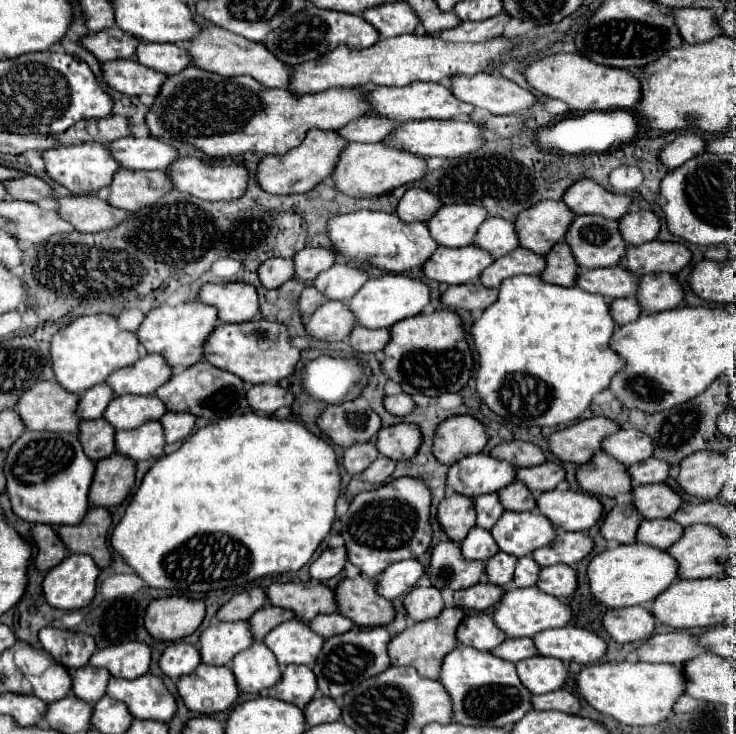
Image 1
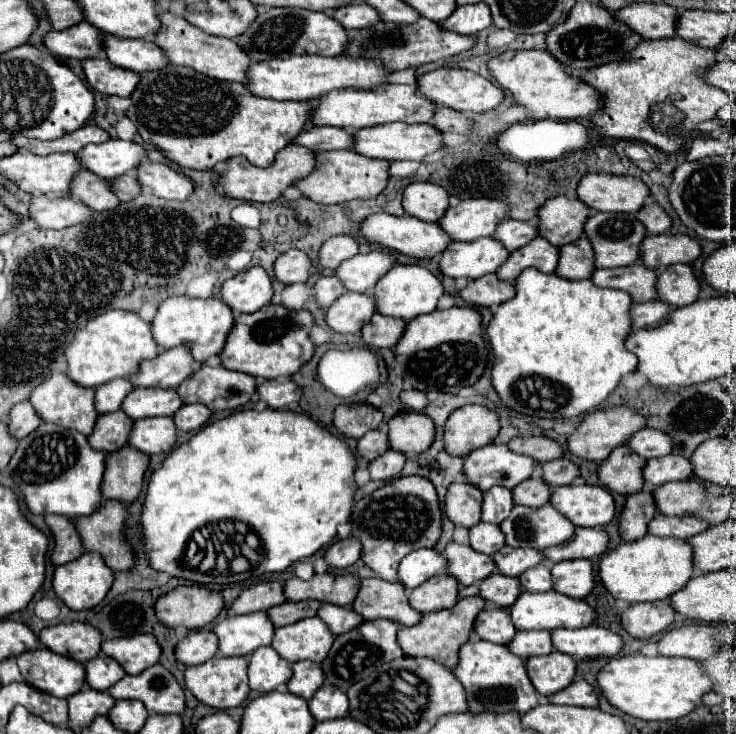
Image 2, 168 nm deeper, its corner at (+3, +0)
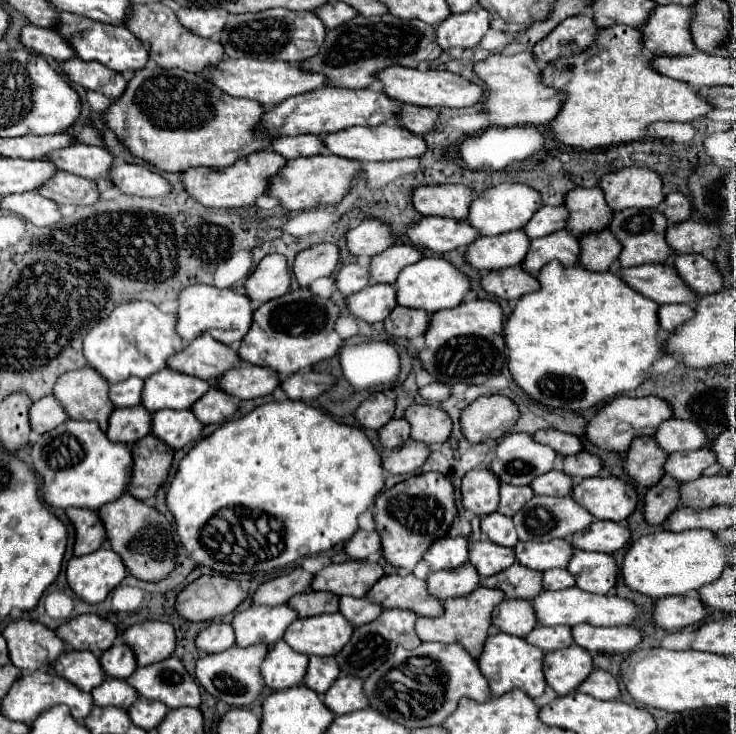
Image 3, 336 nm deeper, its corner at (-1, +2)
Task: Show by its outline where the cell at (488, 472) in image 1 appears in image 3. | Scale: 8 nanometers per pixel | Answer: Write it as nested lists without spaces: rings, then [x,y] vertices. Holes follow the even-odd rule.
[[[510,433],[498,447],[490,471],[498,475],[502,483],[530,485],[538,475],[552,469],[556,451],[544,443],[538,443],[528,433]]]

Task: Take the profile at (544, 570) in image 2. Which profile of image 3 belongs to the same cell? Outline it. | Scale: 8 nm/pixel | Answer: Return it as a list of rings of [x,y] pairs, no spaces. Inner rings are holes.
[[[548,569],[544,573],[544,589],[568,589],[574,587],[576,581],[566,569]]]

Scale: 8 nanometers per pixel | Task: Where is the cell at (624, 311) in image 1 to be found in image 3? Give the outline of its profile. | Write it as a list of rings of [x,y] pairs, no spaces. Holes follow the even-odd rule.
[[[662,305],[658,311],[660,327],[668,333],[674,333],[674,329],[684,325],[684,321],[692,317],[692,313],[694,309],[690,305]]]

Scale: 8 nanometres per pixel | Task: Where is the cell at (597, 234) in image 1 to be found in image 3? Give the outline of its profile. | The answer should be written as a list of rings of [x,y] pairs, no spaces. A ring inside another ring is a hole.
[[[624,209],[614,215],[614,221],[608,227],[616,239],[622,243],[622,253],[618,257],[622,267],[636,267],[644,263],[666,263],[672,257],[672,249],[666,243],[668,219],[658,209]]]

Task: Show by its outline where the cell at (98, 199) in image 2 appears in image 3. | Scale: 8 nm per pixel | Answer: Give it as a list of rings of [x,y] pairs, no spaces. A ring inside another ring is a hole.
[[[58,171],[52,179],[40,185],[38,193],[44,195],[46,199],[52,199],[54,203],[72,203],[72,205],[92,205],[100,197],[96,181],[64,171]]]

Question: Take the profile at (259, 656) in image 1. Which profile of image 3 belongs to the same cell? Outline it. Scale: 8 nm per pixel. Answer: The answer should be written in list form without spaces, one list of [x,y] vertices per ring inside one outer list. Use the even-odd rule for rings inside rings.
[[[278,641],[270,647],[264,663],[262,675],[270,689],[288,689],[304,683],[308,667],[308,655],[296,653],[286,641]]]

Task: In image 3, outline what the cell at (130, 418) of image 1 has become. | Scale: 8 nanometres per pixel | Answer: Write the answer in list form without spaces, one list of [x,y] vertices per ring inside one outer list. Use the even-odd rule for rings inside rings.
[[[164,369],[156,373],[156,377],[148,377],[142,405],[146,405],[152,413],[158,409],[190,409],[208,389],[210,383],[204,379]]]

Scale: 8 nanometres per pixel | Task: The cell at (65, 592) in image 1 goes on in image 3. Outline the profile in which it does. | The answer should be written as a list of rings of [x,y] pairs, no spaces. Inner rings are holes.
[[[98,549],[84,557],[72,557],[66,579],[72,591],[86,603],[100,603],[126,577],[126,565],[112,549]]]

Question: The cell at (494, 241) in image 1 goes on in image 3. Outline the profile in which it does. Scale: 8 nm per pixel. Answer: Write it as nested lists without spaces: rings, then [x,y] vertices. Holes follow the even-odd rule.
[[[544,205],[538,209],[538,213],[532,217],[532,221],[524,227],[524,231],[530,239],[536,239],[536,237],[544,237],[544,235],[564,229],[566,221],[568,221],[568,211],[564,205],[560,205],[560,207]]]

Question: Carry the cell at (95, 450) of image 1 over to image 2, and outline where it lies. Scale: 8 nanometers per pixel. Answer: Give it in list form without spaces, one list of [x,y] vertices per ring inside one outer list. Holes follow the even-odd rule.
[[[122,411],[108,413],[108,415],[98,415],[96,427],[94,427],[92,435],[88,437],[88,443],[96,451],[98,449],[104,451],[104,453],[112,453],[114,449],[118,451],[120,447],[126,445],[130,427],[132,427],[132,421]]]

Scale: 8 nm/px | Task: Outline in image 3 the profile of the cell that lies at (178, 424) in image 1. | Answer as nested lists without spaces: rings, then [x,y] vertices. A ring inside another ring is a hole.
[[[210,387],[206,395],[202,395],[194,405],[192,411],[202,423],[222,423],[230,419],[238,409],[238,401],[218,387]]]

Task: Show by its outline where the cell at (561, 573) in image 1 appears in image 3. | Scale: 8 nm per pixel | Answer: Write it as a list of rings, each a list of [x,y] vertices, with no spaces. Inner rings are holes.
[[[574,551],[568,571],[574,575],[576,585],[590,593],[606,593],[616,585],[618,567],[616,559],[610,553],[592,553],[592,551]]]

